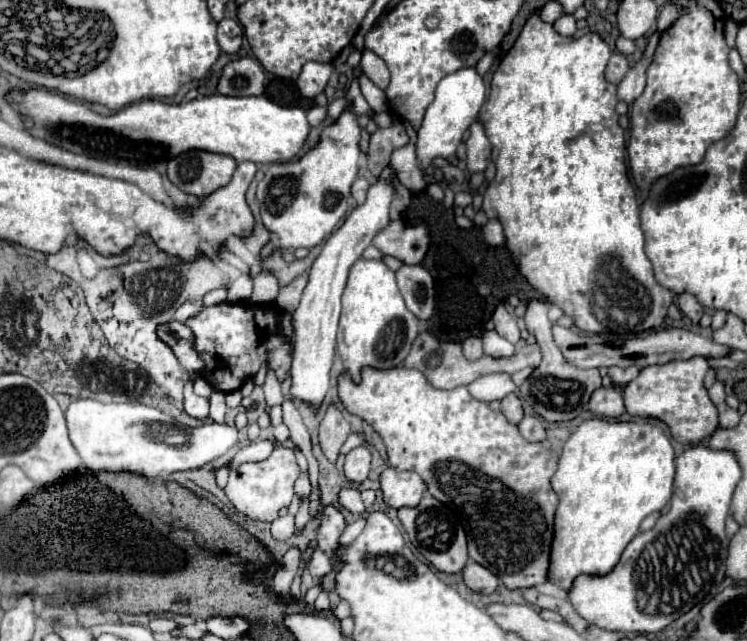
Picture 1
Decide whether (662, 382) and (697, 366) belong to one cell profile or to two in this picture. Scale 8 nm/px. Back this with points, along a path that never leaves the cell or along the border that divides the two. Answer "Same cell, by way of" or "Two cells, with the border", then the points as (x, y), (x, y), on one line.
Same cell, by way of (662, 377)

